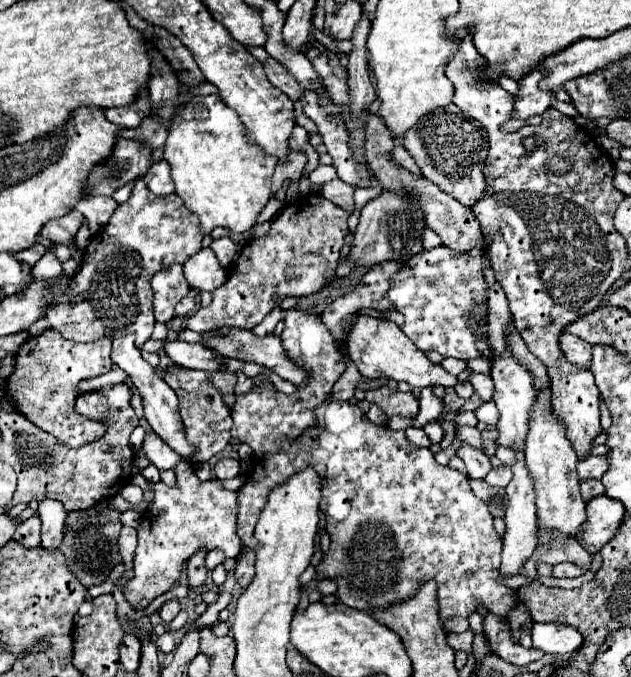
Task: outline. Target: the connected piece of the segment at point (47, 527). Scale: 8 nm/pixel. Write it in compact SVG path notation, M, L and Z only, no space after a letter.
M54 499L40 501L38 515L42 519L42 547L46 549L60 547L62 535L64 535L64 519L68 515L62 503Z

